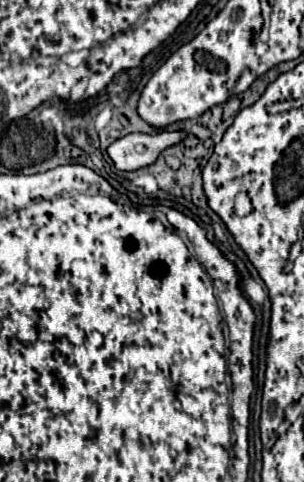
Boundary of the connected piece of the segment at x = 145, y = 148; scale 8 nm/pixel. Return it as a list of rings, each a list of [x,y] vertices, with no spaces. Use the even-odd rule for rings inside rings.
[[[167,130],[157,134],[127,134],[115,140],[107,148],[107,154],[117,170],[131,172],[131,170],[139,170],[139,164],[141,166],[153,164],[165,148],[181,140],[183,140],[183,132],[167,132]]]

